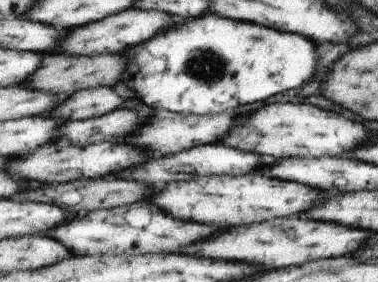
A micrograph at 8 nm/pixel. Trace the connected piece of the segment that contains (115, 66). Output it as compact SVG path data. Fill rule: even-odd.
M51 53L43 55L39 68L36 68L28 80L19 86L26 90L38 90L54 96L65 97L82 89L98 87L112 87L120 83L120 76L124 70L124 56L119 53L104 53L92 56L66 56L66 54Z

